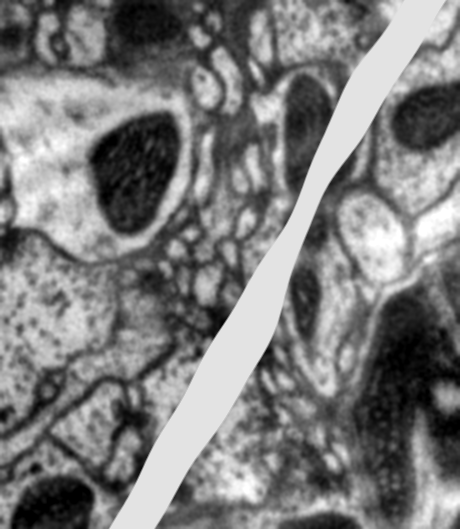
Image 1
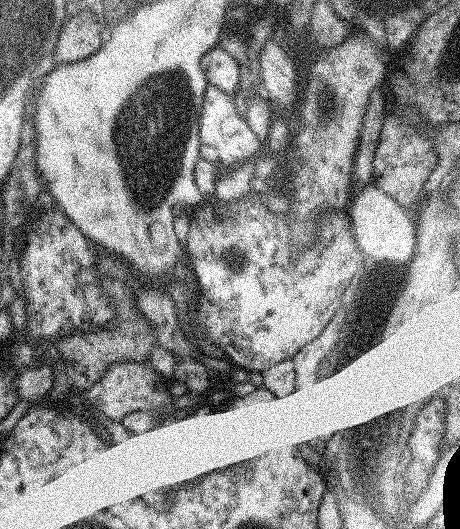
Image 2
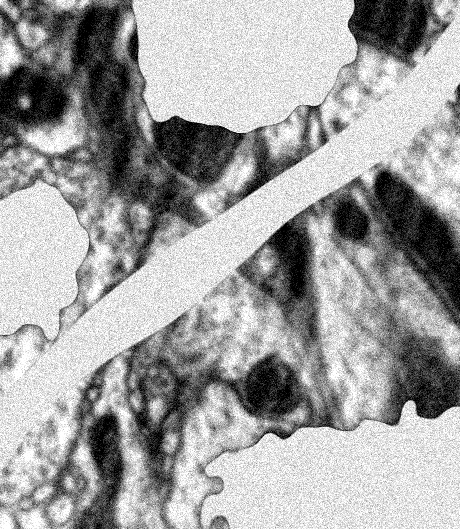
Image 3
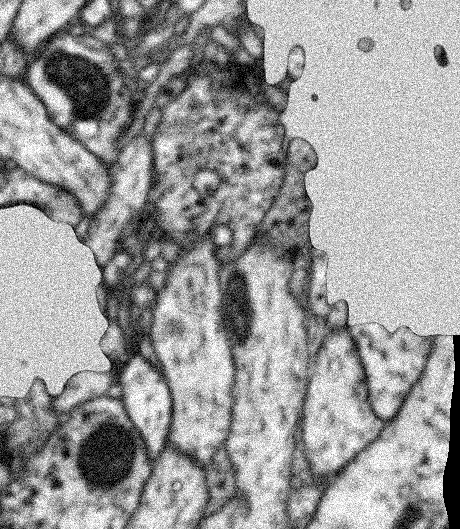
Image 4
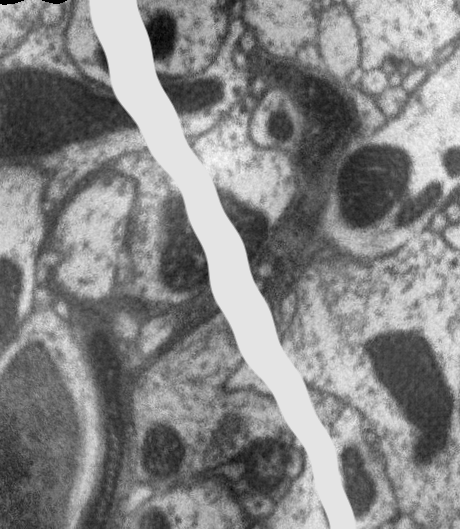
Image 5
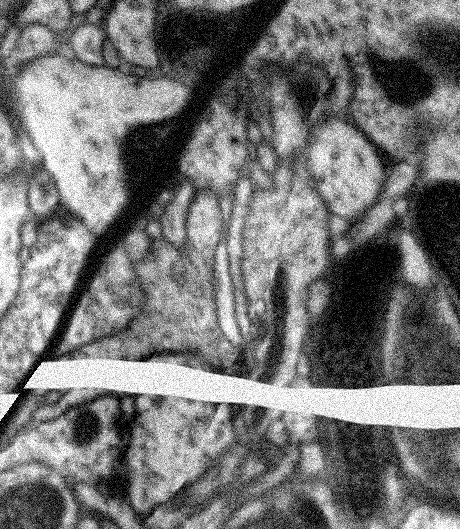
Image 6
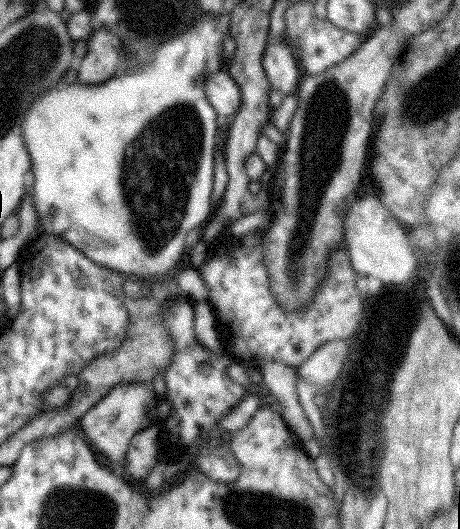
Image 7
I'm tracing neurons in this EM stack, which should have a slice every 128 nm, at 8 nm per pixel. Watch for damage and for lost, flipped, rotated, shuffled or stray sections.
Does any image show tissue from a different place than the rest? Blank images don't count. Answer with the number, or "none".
4

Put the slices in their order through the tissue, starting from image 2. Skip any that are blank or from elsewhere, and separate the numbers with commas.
2, 7, 1, 6, 5, 3

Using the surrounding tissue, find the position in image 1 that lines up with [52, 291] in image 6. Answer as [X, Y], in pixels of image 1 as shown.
[12, 295]

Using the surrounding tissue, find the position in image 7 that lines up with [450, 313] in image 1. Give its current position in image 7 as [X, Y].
[434, 304]

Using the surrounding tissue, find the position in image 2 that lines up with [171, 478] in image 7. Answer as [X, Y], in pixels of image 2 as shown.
[184, 507]

